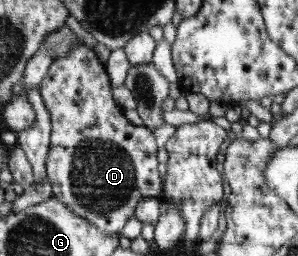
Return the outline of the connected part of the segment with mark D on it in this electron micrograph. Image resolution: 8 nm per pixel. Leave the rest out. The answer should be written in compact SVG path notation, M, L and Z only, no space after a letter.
M84 44L72 46L64 57L56 57L39 86L52 122L46 173L52 180L53 197L103 232L121 235L125 223L135 216L136 206L150 196L146 193L158 193L162 197L162 177L156 171L158 159L152 131L128 121L112 97L106 67L96 52Z

